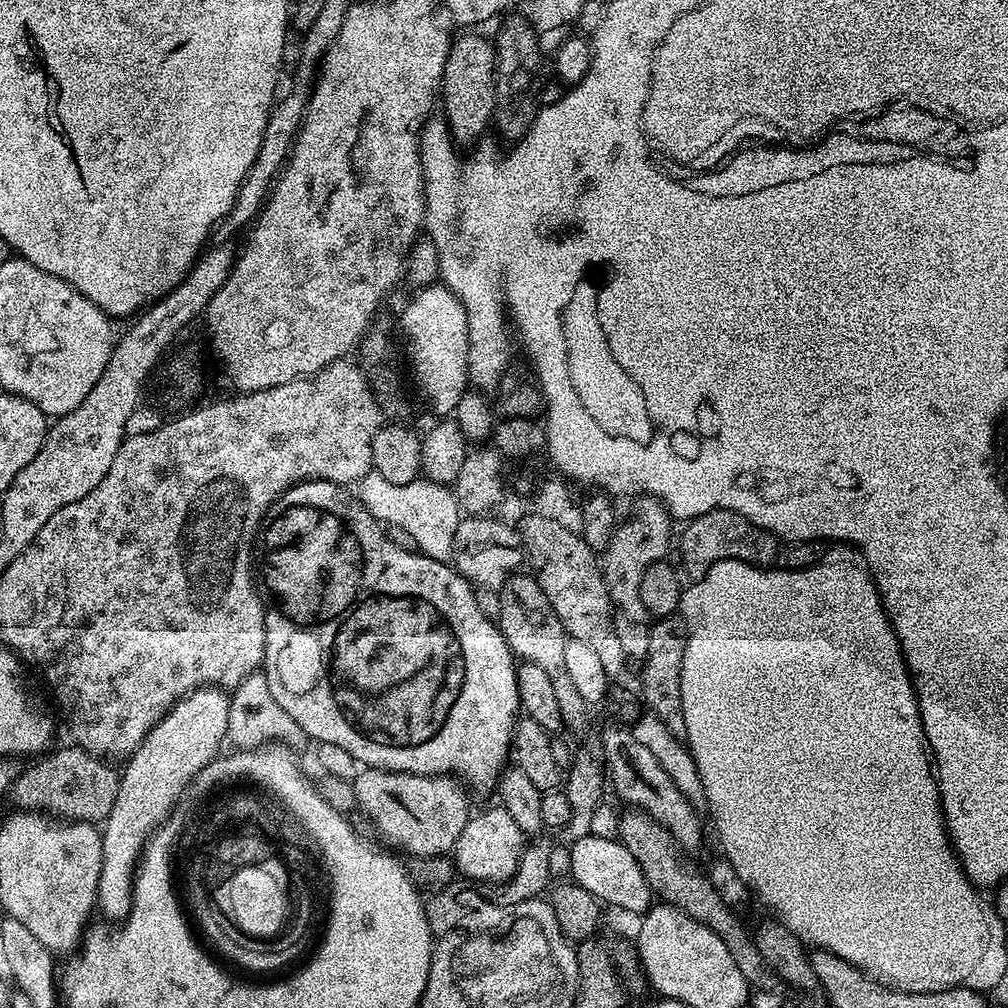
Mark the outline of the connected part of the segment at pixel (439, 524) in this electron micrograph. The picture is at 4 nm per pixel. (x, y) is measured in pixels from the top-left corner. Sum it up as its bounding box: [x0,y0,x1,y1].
[358,470,462,561]

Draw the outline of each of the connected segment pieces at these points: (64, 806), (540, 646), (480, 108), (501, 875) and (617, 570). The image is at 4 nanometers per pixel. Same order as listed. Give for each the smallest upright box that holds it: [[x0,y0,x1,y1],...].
[[10,746,120,823],[498,574,590,732],[442,36,496,146],[454,806,526,886],[600,495,674,620]]

